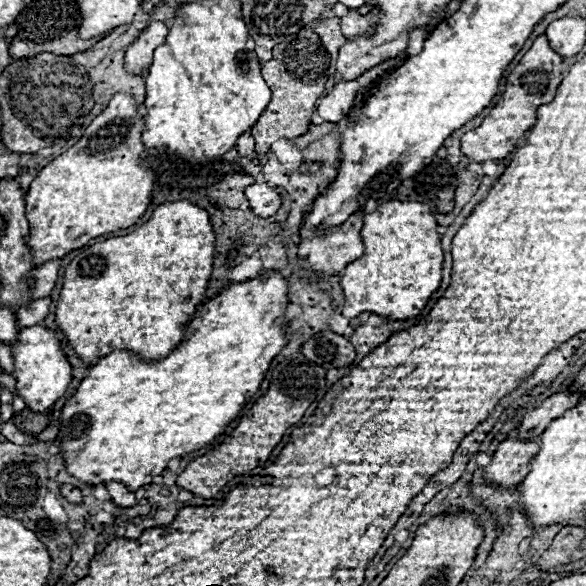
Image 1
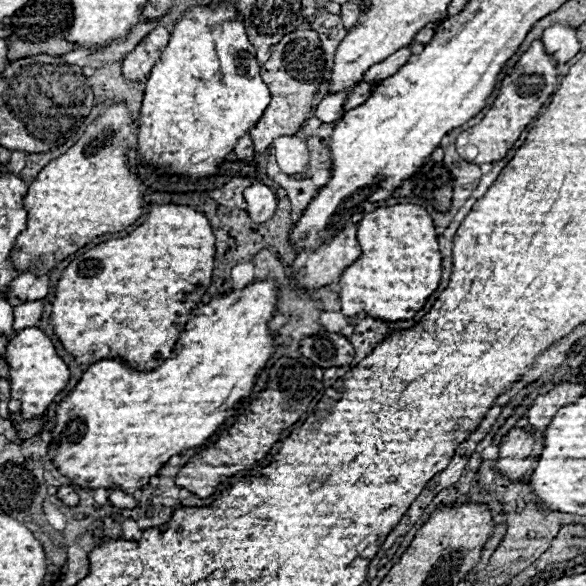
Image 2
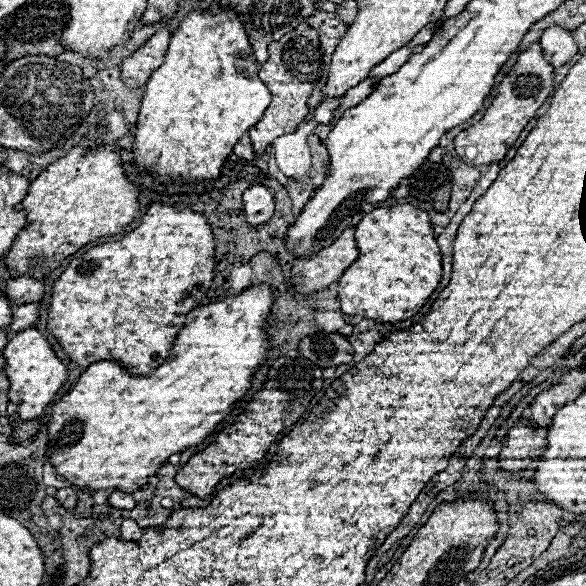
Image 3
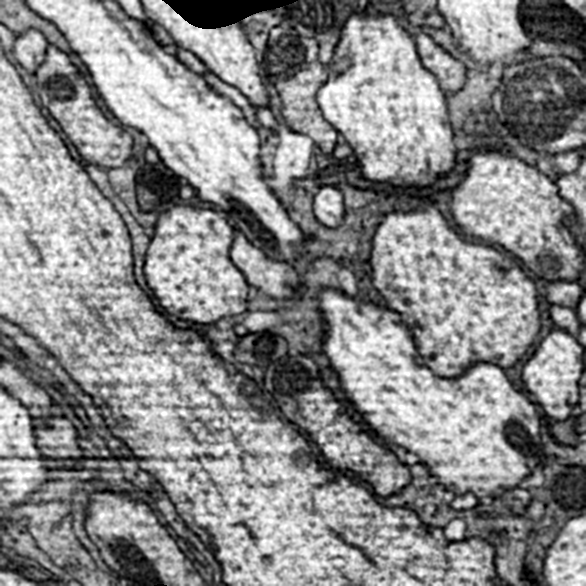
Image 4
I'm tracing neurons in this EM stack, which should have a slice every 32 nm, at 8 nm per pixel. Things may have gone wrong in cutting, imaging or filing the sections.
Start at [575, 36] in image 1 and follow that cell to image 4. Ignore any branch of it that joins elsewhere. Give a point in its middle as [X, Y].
[28, 48]

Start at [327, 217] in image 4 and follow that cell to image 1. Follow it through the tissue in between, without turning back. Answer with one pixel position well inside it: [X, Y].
[265, 201]

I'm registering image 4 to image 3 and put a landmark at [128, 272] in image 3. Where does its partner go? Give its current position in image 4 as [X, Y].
[457, 272]

